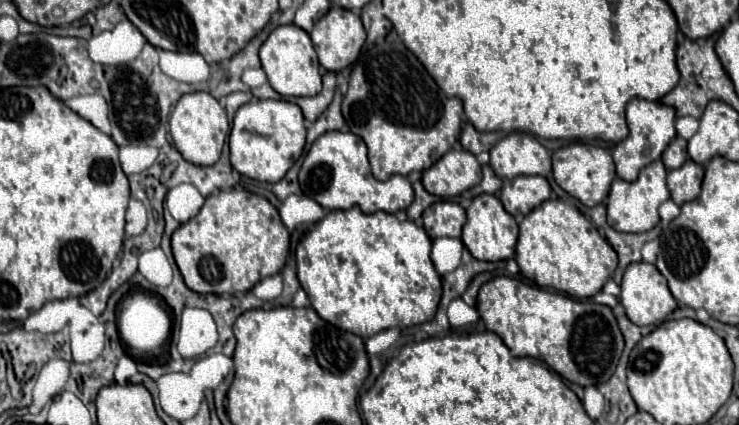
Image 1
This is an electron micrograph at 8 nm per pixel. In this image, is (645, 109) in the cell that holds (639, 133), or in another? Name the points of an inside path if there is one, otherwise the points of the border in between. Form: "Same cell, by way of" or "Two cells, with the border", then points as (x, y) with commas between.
Same cell, by way of (637, 129)

